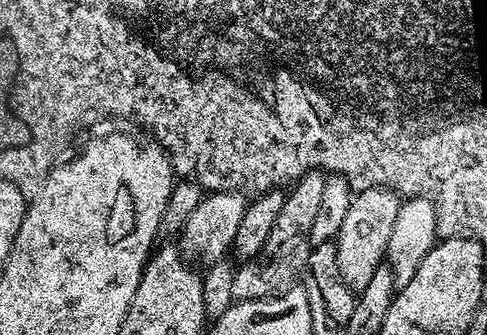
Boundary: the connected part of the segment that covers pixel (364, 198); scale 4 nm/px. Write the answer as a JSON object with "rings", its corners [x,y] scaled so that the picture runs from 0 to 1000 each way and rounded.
{"rings":[[[741,558],[723,585],[688,722],[696,815],[727,875],[754,863],[754,839],[762,839],[770,803],[793,770],[791,746],[803,719],[803,684],[811,684],[811,648],[823,609],[825,597],[805,558]]]}

